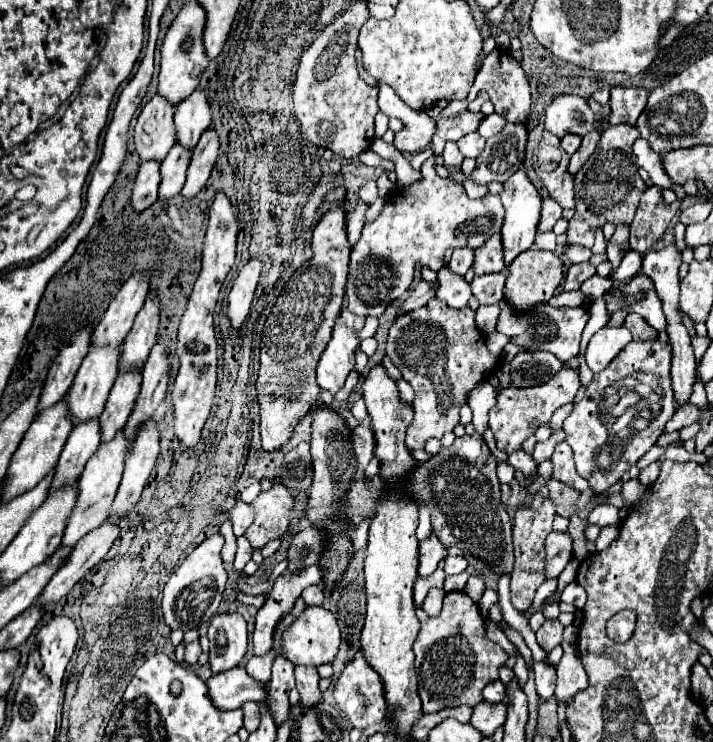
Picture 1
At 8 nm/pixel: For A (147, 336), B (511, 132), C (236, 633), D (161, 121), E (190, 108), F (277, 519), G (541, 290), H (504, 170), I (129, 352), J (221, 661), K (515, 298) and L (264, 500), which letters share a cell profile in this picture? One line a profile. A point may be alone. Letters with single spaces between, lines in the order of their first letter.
A I
B H
C J
D
E
F L
G K

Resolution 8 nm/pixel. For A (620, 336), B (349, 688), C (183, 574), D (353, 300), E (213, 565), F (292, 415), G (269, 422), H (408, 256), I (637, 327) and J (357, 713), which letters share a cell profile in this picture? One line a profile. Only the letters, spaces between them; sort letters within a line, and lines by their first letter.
A
B J
C E
D H
F G
I

